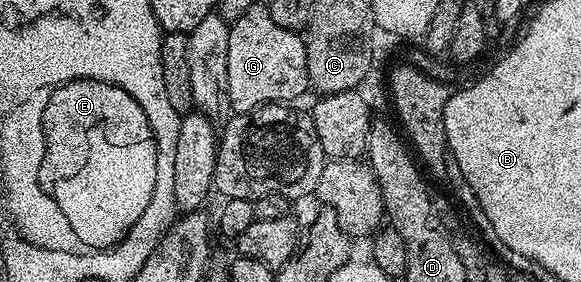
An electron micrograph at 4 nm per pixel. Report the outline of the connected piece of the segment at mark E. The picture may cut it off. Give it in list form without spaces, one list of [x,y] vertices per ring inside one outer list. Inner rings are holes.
[[[93,79],[82,80],[74,85],[67,85],[58,93],[50,109],[47,109],[47,136],[51,140],[51,153],[47,153],[47,163],[43,167],[43,181],[47,181],[47,186],[57,194],[59,202],[63,205],[63,210],[71,216],[71,222],[77,223],[77,231],[81,231],[81,236],[87,242],[104,247],[107,243],[114,242],[119,238],[120,233],[131,228],[133,222],[141,219],[141,210],[144,209],[148,198],[152,198],[152,190],[156,182],[156,150],[153,147],[154,133],[147,128],[147,116],[145,111],[129,95],[129,91],[112,89],[109,83],[104,81],[94,81]]]

